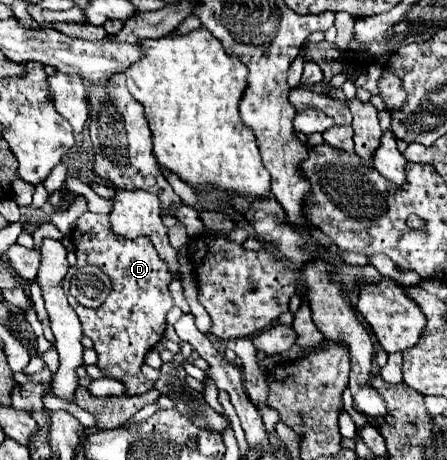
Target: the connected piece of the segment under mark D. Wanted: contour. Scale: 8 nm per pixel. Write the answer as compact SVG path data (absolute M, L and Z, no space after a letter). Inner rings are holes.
M85 212L77 220L71 238L75 242L77 266L99 266L109 276L113 290L97 310L85 308L73 298L68 302L71 302L81 320L83 334L93 340L93 348L99 356L99 368L105 372L105 376L123 380L123 384L127 384L127 396L143 394L153 386L153 382L145 380L141 374L141 364L145 354L163 338L165 314L173 306L167 290L167 284L173 280L173 276L157 256L151 240L119 240L117 236L111 236L103 216Z

